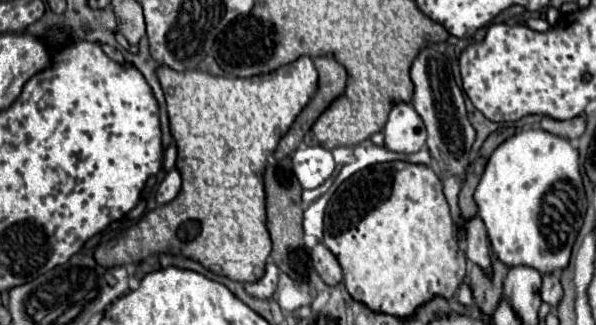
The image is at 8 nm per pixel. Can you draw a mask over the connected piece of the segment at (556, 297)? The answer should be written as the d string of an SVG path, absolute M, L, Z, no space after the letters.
M549 273L549 275L543 275L543 285L541 285L541 299L545 303L549 303L551 307L557 307L557 303L561 301L563 297L563 287L561 287L561 281L557 275Z

